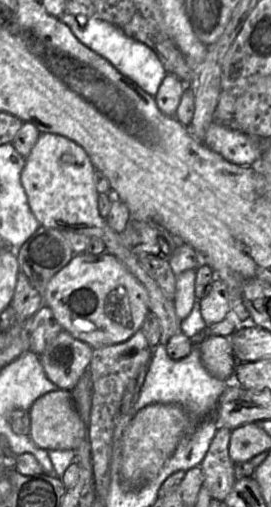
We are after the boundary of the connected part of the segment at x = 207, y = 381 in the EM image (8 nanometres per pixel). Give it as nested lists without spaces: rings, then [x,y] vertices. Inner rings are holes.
[[[158,343],[153,347],[150,367],[134,404],[134,414],[153,403],[177,403],[185,407],[189,414],[206,414],[215,408],[219,396],[231,385],[213,377],[201,361],[199,347],[180,360],[172,360],[167,355],[166,344]]]

